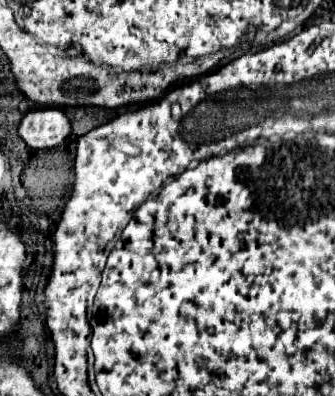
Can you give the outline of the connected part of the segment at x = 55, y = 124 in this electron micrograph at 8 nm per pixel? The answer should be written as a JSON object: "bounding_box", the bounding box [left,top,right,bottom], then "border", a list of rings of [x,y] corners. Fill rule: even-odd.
{"bounding_box":[19,108,71,150],"border":[[[39,108],[23,116],[19,124],[19,136],[29,148],[49,150],[57,148],[71,134],[71,122],[59,108]]]}

